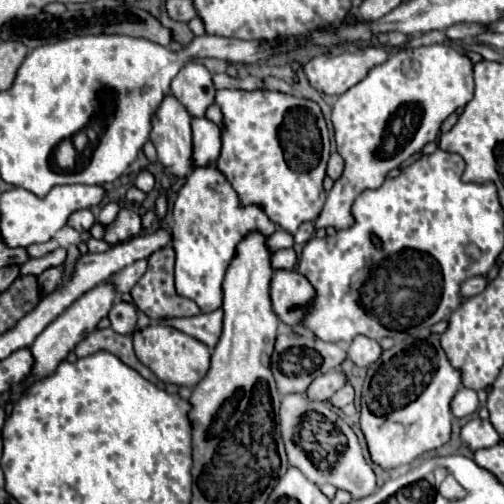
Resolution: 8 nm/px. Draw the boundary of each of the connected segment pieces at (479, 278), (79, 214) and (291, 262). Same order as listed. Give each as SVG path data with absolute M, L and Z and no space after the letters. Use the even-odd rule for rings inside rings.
M476 275L476 277L472 277L472 279L468 279L464 285L462 285L462 295L468 299L468 297L474 297L474 295L478 295L480 291L484 291L488 287L488 277L484 277L484 275Z
M80 209L80 211L74 211L68 219L68 225L72 229L76 229L78 233L82 231L88 231L92 225L94 225L94 215L90 213L90 209Z
M280 249L272 255L272 269L294 269L296 253L294 249Z

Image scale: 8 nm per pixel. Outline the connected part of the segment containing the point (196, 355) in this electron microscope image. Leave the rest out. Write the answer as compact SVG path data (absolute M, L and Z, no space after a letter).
M152 323L144 329L136 329L134 335L134 351L136 357L154 371L154 375L164 381L164 383L174 383L174 385L186 385L186 387L194 387L208 371L208 363L210 363L210 351L204 343L200 343L198 339L168 327L168 325L160 325L160 323Z

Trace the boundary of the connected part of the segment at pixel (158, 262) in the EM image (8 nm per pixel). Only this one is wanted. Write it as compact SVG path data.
M172 245L162 247L160 251L156 251L148 257L148 271L134 285L132 297L136 301L136 307L140 311L148 313L148 317L152 317L154 321L160 321L160 319L166 319L166 317L192 317L192 315L200 313L196 303L180 297L174 289L174 249L172 249Z

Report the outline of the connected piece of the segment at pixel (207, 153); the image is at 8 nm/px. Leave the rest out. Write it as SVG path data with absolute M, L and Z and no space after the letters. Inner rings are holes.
M206 117L192 119L192 165L206 167L220 155L220 127Z

